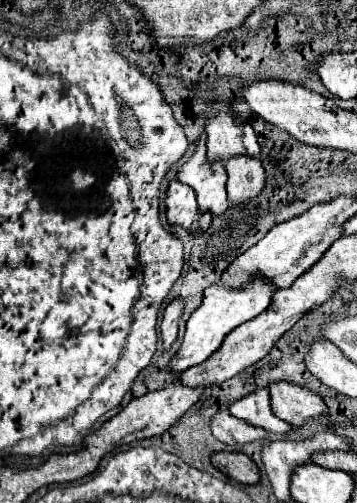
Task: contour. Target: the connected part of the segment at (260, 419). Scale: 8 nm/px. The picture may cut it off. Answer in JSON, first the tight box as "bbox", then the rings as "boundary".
{"bbox":[229,388,291,434],"boundary":[[[259,388],[239,400],[235,400],[231,406],[229,406],[229,412],[233,412],[233,416],[249,422],[249,424],[255,424],[255,426],[261,426],[265,428],[267,432],[277,432],[277,434],[285,434],[291,430],[289,424],[285,424],[281,418],[273,416],[271,408],[269,408],[269,392],[267,388]]]}

